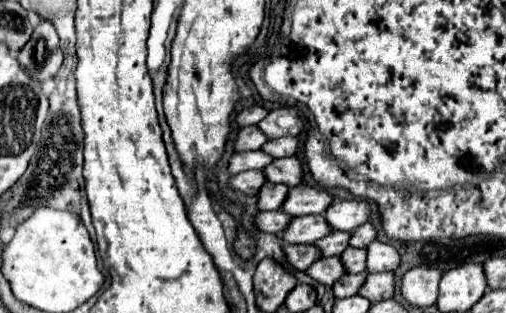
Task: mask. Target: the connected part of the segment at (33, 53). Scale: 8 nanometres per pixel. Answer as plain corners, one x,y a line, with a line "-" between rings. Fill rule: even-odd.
40,20
36,24
32,38
18,52
18,60
22,60
22,66
38,82
52,78
58,72
64,56
62,56
62,50
58,46
56,28
48,20

